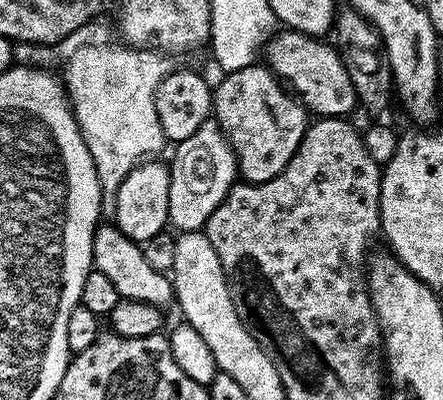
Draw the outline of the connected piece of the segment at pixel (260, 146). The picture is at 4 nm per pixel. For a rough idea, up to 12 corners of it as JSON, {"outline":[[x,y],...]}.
{"outline":[[271,66],[223,76],[214,119],[246,183],[286,169],[310,122]]}

